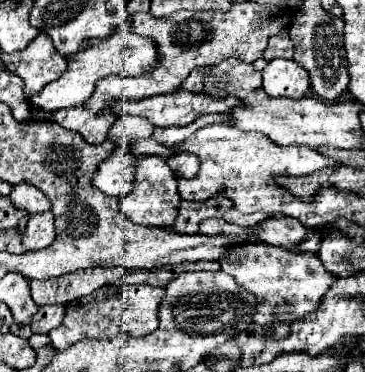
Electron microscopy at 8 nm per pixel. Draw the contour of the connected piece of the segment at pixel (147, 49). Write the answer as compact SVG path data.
M132 31L112 33L110 37L100 41L98 45L92 45L88 49L74 53L68 61L66 73L60 79L48 83L42 89L42 93L32 97L32 105L42 107L46 111L58 111L64 107L78 107L92 95L94 83L98 83L102 77L108 77L108 75L144 75L144 73L156 69L158 61L160 61L158 59L158 47L156 47L154 39L136 35Z

